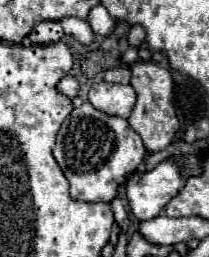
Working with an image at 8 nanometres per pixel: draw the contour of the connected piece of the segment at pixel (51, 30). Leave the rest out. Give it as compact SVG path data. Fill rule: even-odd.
M40 22L30 34L30 42L32 44L52 44L58 42L64 36L60 22Z

